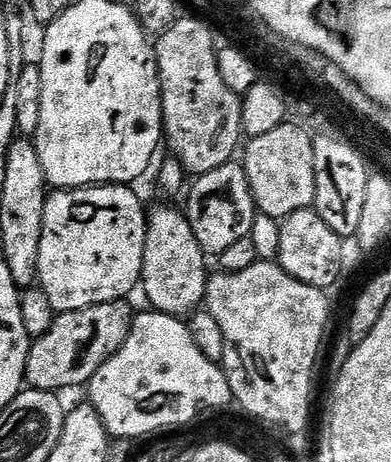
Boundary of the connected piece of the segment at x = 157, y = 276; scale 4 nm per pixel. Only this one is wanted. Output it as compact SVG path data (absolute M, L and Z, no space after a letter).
M150 207L146 216L146 240L144 241L144 261L142 262L141 290L146 290L146 299L155 311L179 317L189 316L203 306L206 297L206 271L208 256L192 233L192 225L181 210L174 207Z

